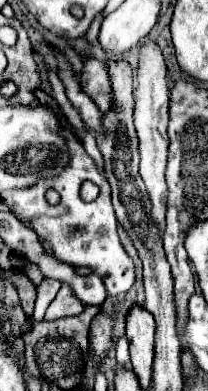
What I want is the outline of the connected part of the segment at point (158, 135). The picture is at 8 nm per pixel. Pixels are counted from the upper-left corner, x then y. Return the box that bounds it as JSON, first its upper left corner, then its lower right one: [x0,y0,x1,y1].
[134,41,168,235]

